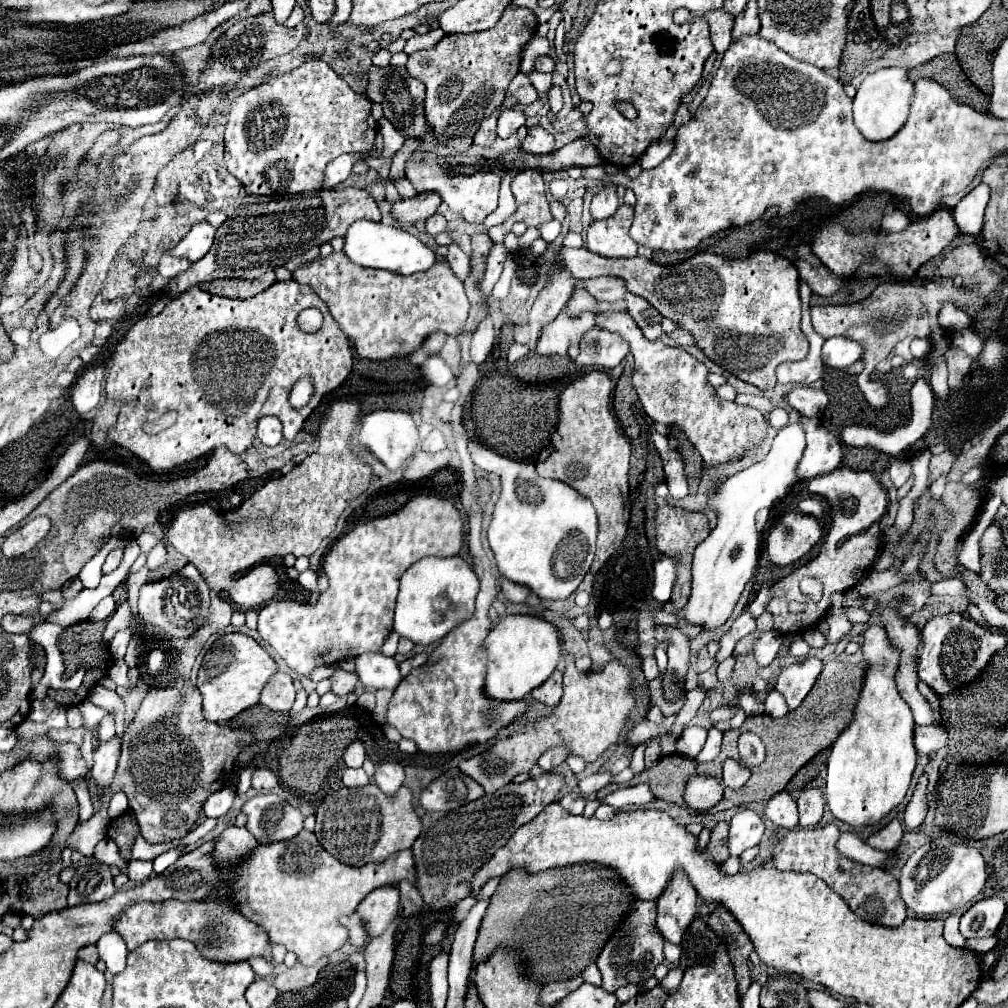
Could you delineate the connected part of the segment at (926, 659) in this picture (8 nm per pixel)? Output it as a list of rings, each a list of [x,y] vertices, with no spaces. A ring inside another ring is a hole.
[[[946,614],[928,620],[922,628],[922,638],[924,652],[920,656],[918,678],[926,682],[936,692],[936,696],[964,690],[964,686],[976,682],[976,678],[980,678],[980,674],[984,672],[984,666],[988,666],[988,662],[992,660],[992,656],[1000,654],[1000,650],[1004,650],[1006,646],[1004,634],[982,628],[974,620],[964,618],[962,614]]]

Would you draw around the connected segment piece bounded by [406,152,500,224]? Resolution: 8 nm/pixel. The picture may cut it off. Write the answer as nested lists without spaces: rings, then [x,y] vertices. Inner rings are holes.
[[[420,152],[422,160],[406,160],[406,176],[416,188],[416,192],[424,190],[436,190],[442,200],[458,214],[464,216],[466,222],[480,224],[484,218],[496,210],[498,206],[498,190],[500,190],[500,176],[494,172],[484,172],[484,170],[474,170],[470,174],[448,174],[448,170],[456,170],[456,166],[464,166],[458,162],[448,162],[444,156],[436,152]]]

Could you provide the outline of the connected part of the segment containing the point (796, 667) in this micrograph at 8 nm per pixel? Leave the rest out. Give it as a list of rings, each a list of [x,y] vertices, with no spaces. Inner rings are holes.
[[[808,656],[802,662],[794,662],[780,672],[774,690],[778,690],[784,696],[790,712],[802,704],[806,694],[812,690],[816,678],[820,676],[822,668],[824,664],[818,658]]]

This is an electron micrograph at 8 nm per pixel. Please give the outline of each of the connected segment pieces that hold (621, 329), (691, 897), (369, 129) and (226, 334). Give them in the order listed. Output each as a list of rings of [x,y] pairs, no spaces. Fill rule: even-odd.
[[[574,288],[566,310],[570,318],[578,318],[582,312],[594,312],[596,328],[620,334],[626,340],[626,344],[630,346],[630,354],[634,356],[634,388],[644,412],[654,422],[678,424],[708,466],[736,460],[744,456],[750,446],[764,440],[764,416],[754,408],[738,406],[734,402],[718,398],[714,386],[708,382],[708,368],[686,350],[668,346],[660,340],[648,342],[628,312],[614,312],[610,316],[602,314],[598,310],[596,298],[592,298],[592,294],[588,294],[588,290],[584,288]]]
[[[674,876],[658,900],[658,930],[672,944],[680,944],[692,918],[698,914],[698,896],[688,878]]]
[[[310,60],[288,74],[270,78],[252,88],[230,104],[230,118],[226,124],[226,152],[224,162],[232,176],[236,176],[250,194],[296,194],[324,188],[326,164],[340,154],[370,150],[378,122],[370,114],[370,100],[354,92],[324,60]]]
[[[296,280],[274,282],[272,288],[248,300],[220,298],[192,286],[180,298],[172,300],[160,314],[138,320],[110,356],[104,390],[108,398],[122,402],[122,408],[118,414],[118,424],[112,432],[108,432],[108,438],[122,448],[130,448],[132,454],[142,458],[154,470],[170,470],[220,446],[240,456],[252,446],[256,438],[256,422],[262,416],[280,418],[284,424],[284,438],[292,442],[324,394],[336,390],[348,378],[350,370],[350,342],[344,332],[340,332],[338,324],[328,312],[328,306],[310,286],[298,284]],[[304,308],[322,310],[324,328],[318,334],[298,330],[296,316]],[[306,372],[310,372],[314,378],[316,394],[308,406],[294,410],[288,406],[286,396],[292,384]]]

